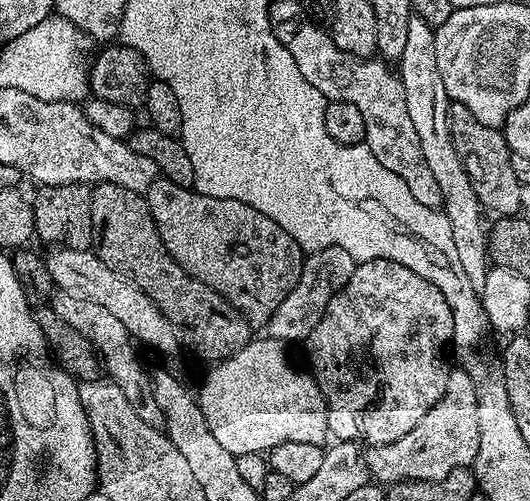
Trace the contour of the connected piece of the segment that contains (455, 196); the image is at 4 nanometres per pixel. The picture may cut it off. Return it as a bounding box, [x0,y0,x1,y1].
[397,16,491,293]

